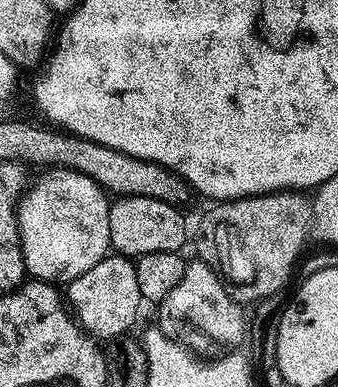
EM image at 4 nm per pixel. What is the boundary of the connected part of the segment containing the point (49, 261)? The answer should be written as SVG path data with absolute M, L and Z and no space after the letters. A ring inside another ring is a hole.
M52 169L41 175L44 176L41 177L36 185L34 183L33 187L27 190L26 196L21 198L18 204L17 219L20 225L20 248L24 254L24 269L33 280L41 283L67 285L72 280L82 277L82 273L86 273L86 269L94 269L94 265L98 265L98 261L102 261L105 255L109 254L112 246L112 242L110 241L110 199L97 183L90 181L90 177L86 177L82 173L74 173L73 171L65 171L63 169Z

